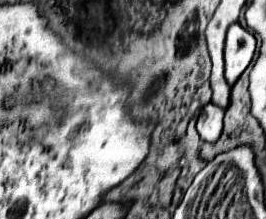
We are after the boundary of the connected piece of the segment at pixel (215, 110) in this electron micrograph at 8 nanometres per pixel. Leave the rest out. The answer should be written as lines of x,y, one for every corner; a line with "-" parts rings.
207,104
197,120
197,132
201,136
201,140
205,142
217,142
223,130
223,108
215,106
215,104

